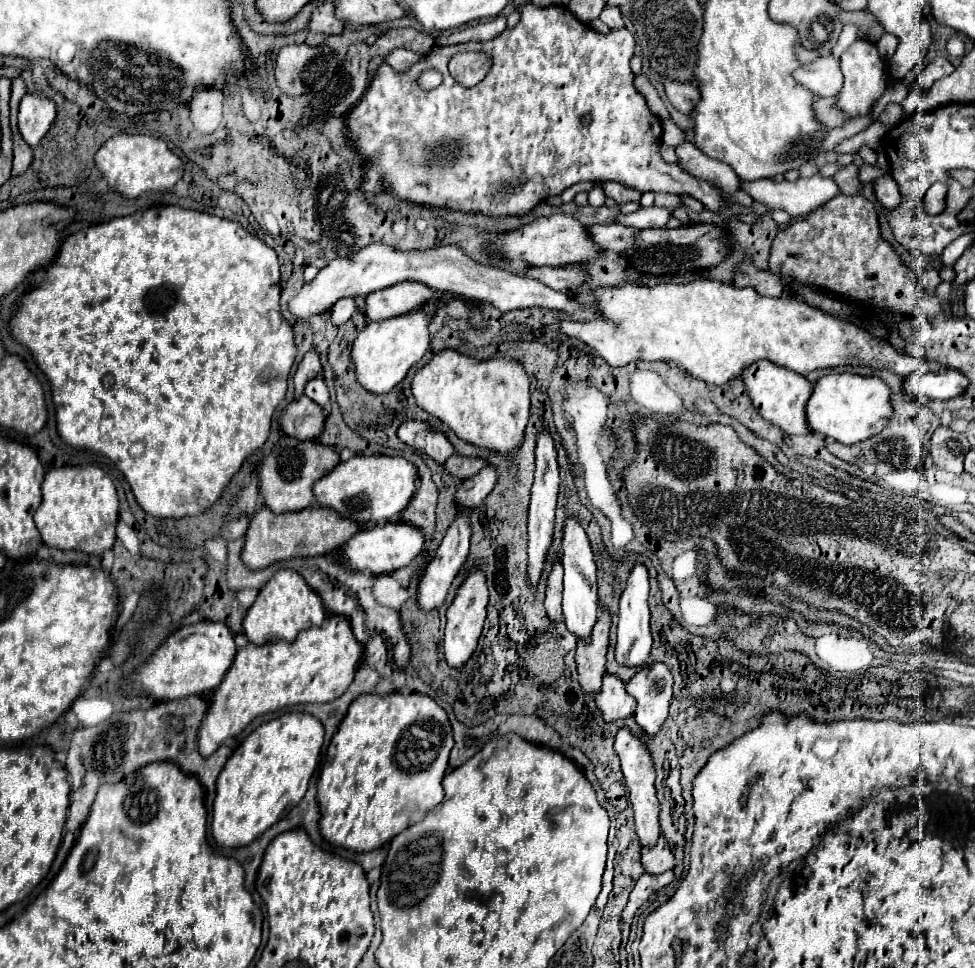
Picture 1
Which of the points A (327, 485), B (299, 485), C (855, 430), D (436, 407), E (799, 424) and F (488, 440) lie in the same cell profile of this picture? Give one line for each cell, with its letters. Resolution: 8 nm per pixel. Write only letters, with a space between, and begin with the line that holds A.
A
B
C
D F
E

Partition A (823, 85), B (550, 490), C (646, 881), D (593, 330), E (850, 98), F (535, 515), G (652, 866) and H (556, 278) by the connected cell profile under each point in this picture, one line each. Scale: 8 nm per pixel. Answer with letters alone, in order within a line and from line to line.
A
B F
C
D
E
G
H

